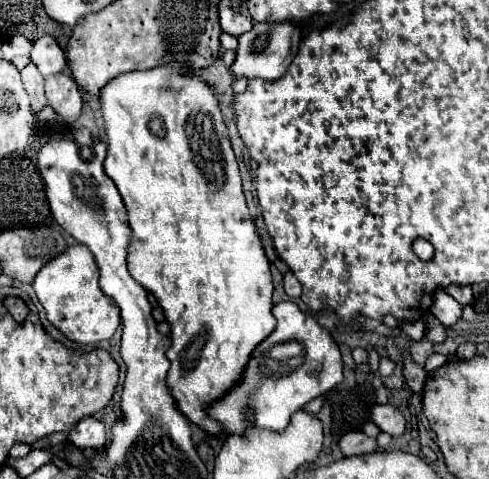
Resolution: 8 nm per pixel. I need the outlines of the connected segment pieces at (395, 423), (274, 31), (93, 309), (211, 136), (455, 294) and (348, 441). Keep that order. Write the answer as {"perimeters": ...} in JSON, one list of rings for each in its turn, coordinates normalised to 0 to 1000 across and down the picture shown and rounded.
{"perimeters":[[[[763,846],[759,854],[759,879],[787,904],[812,912],[828,900],[828,871],[820,858],[804,846]]],[[[521,48],[513,65],[489,77],[485,123],[472,148],[481,161],[571,165],[599,127],[599,115],[607,115],[611,86],[616,86],[616,56],[607,48]]],[[[174,511],[141,516],[117,541],[100,545],[72,578],[67,599],[80,620],[80,633],[92,645],[92,658],[108,683],[117,683],[141,712],[186,720],[215,708],[227,708],[239,683],[247,678],[243,641],[202,603],[202,557],[190,528]]],[[[358,132],[354,144],[305,144],[305,148],[252,152],[207,186],[202,215],[207,215],[207,232],[211,232],[211,248],[215,248],[215,282],[219,282],[219,303],[223,303],[211,349],[215,349],[215,361],[223,365],[223,374],[239,386],[239,395],[252,411],[256,436],[260,436],[260,453],[264,453],[268,507],[264,507],[260,562],[284,595],[292,595],[301,608],[309,608],[317,616],[321,633],[333,645],[337,670],[350,683],[350,699],[346,699],[350,724],[342,729],[342,749],[350,754],[350,770],[342,779],[342,812],[358,837],[358,854],[374,871],[382,871],[391,883],[399,883],[411,900],[419,900],[427,912],[456,912],[452,883],[423,866],[423,850],[436,846],[440,837],[448,837],[460,820],[468,820],[493,795],[493,783],[497,783],[521,724],[562,691],[566,670],[554,653],[558,582],[554,582],[554,566],[550,566],[550,541],[546,541],[546,532],[534,516],[534,499],[526,491],[521,461],[517,461],[513,445],[505,441],[505,420],[501,420],[501,407],[493,395],[489,344],[485,344],[481,319],[472,311],[472,294],[452,290],[452,286],[468,286],[468,278],[456,257],[456,240],[452,240],[448,215],[436,198],[436,186],[423,173],[411,173],[411,165],[391,152],[366,157],[370,140],[374,140],[374,132]]],[[[918,595],[918,599],[910,599],[910,612],[922,616],[930,628],[939,628],[943,637],[959,637],[967,624],[959,595]]],[[[710,900],[710,904],[701,904],[689,929],[693,929],[693,937],[697,937],[697,946],[706,954],[771,942],[771,921],[759,916],[759,912],[751,912],[738,900]]]]}

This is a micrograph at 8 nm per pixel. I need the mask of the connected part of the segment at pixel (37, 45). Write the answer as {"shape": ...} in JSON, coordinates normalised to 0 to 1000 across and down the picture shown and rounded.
{"shape":[[[88,73],[88,77],[80,77],[80,81],[67,86],[63,127],[76,136],[76,144],[80,144],[80,152],[84,152],[88,161],[125,152],[125,148],[133,148],[133,140],[137,140],[133,111],[129,111],[125,98],[117,94],[112,77],[104,77],[104,73]]]}

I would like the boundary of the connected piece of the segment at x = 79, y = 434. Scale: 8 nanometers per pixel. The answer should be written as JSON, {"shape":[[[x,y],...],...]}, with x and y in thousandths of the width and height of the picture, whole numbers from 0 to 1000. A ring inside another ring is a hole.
{"shape":[[[174,871],[153,887],[149,900],[141,900],[141,921],[157,937],[202,937],[219,925],[219,900],[207,879]]]}

